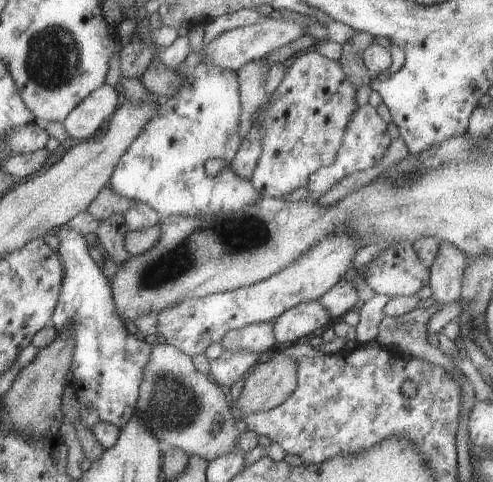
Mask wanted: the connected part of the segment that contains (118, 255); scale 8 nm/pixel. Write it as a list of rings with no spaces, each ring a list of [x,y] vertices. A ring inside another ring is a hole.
[[[113,213],[109,218],[101,219],[94,232],[96,240],[105,248],[105,252],[116,266],[131,258],[125,248],[125,235],[128,230],[122,213]]]

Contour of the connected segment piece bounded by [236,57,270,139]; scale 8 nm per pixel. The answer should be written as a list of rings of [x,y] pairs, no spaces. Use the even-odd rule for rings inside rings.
[[[259,58],[259,60],[251,60],[247,64],[243,64],[236,71],[238,78],[238,92],[241,104],[241,114],[239,114],[239,138],[243,138],[247,134],[247,130],[251,128],[251,112],[255,112],[257,106],[261,106],[266,101],[266,92],[263,88],[265,82],[265,74],[269,72],[270,67],[267,66],[267,60]]]

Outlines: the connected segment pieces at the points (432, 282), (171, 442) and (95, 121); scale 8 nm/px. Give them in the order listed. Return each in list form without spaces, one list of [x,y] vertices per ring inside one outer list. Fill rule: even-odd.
[[[439,239],[435,260],[428,268],[428,286],[433,291],[432,299],[437,306],[443,307],[460,298],[465,264],[467,258],[463,252],[451,243]]]
[[[167,343],[152,346],[149,362],[143,368],[143,382],[139,383],[139,396],[135,402],[134,412],[137,412],[147,430],[151,430],[151,434],[155,434],[155,438],[163,446],[180,448],[186,455],[199,456],[211,462],[218,456],[231,454],[237,449],[235,444],[239,432],[235,428],[236,420],[232,416],[226,391],[208,375],[201,374],[195,368],[192,357]]]
[[[103,83],[69,111],[62,126],[69,138],[87,140],[108,121],[121,101],[118,88]]]

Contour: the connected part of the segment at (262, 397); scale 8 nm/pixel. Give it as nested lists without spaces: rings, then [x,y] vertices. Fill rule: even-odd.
[[[282,352],[273,353],[266,362],[253,366],[233,406],[239,410],[241,419],[247,414],[267,412],[285,402],[296,384],[295,359]]]

